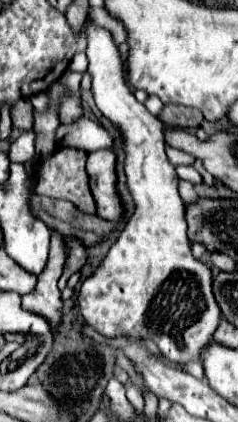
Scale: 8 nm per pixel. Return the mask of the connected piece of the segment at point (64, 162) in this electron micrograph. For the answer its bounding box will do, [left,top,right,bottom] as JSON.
[36,145,96,215]

